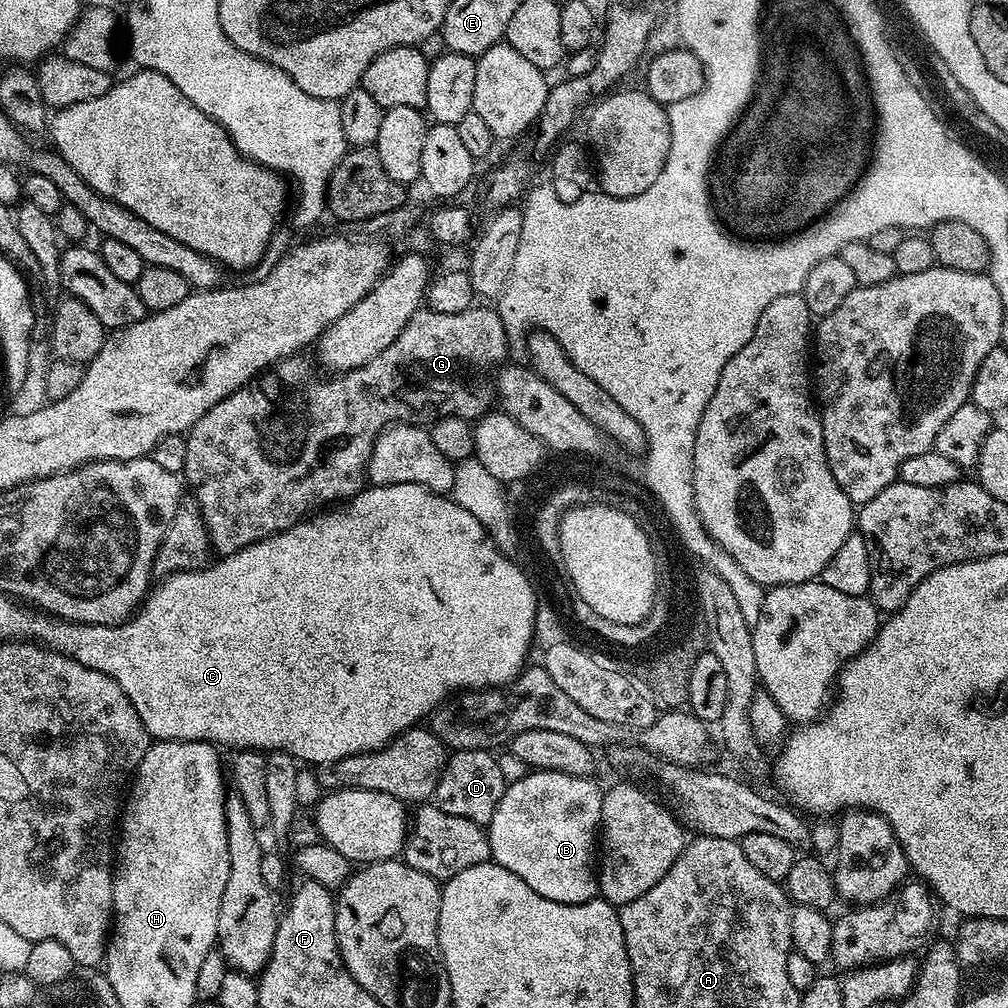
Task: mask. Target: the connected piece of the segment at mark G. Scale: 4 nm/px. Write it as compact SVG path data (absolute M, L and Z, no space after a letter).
M424 306L419 312L412 315L410 322L406 322L402 334L398 334L398 338L394 338L394 342L390 342L390 346L386 346L386 350L382 350L382 354L378 354L378 358L370 358L370 362L366 362L366 366L358 366L349 372L332 374L327 377L329 380L323 380L322 377L316 376L311 362L306 358L307 355L287 356L284 360L279 360L278 363L272 365L271 368L265 368L259 376L249 380L248 383L243 384L238 390L234 390L226 398L222 398L216 406L210 406L210 410L206 410L206 414L202 414L202 418L198 418L195 426L189 428L186 433L186 458L182 476L187 487L191 491L192 488L196 491L194 503L199 508L200 517L204 520L208 531L208 543L211 551L213 553L220 552L216 554L221 557L229 556L254 542L266 539L267 536L273 536L279 532L285 532L287 528L294 527L295 524L305 519L313 509L320 510L325 506L332 506L337 502L351 500L352 497L357 496L366 487L368 459L374 450L374 442L379 438L380 433L391 425L401 422L435 422L444 416L460 416L464 420L472 422L485 416L494 404L492 375L497 365L509 359L509 357L507 358L508 344L510 344L510 338L506 334L506 326L502 326L502 318L495 307L479 308L479 306L473 306L462 310L462 314L438 314L433 312L431 308Z

